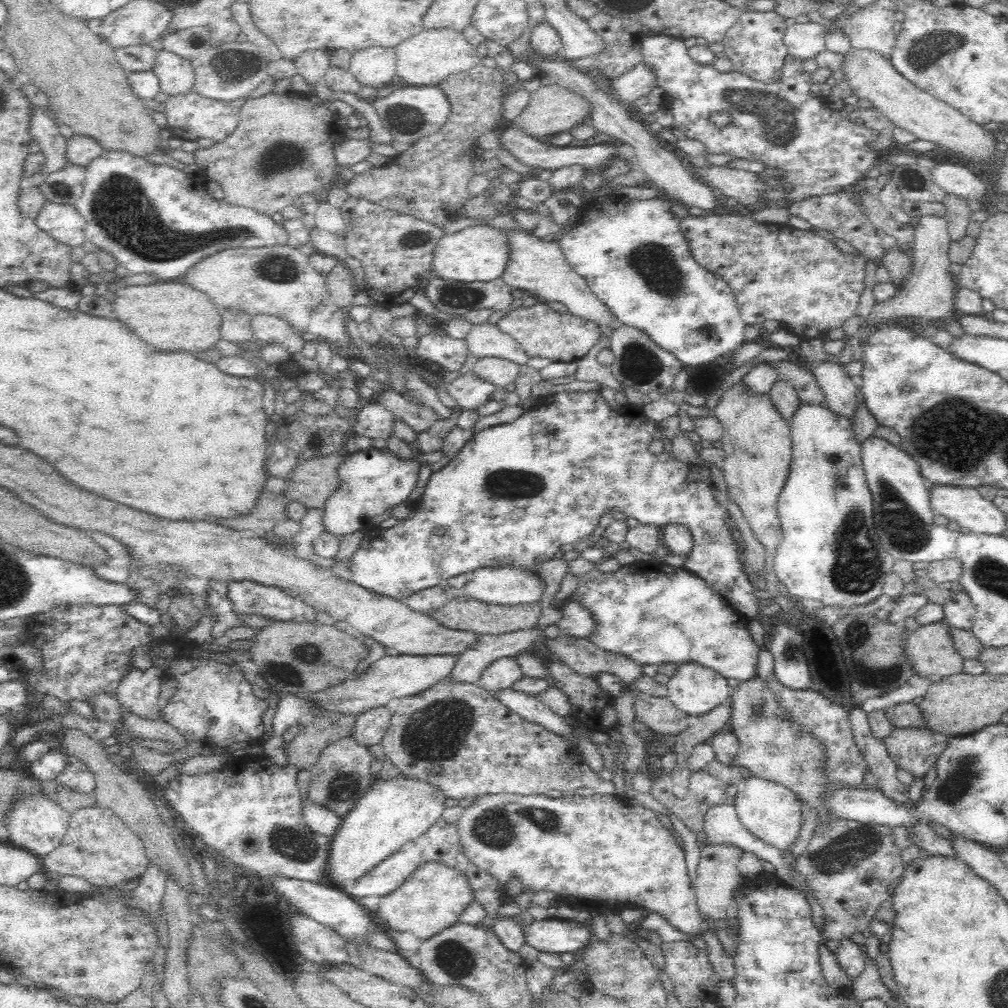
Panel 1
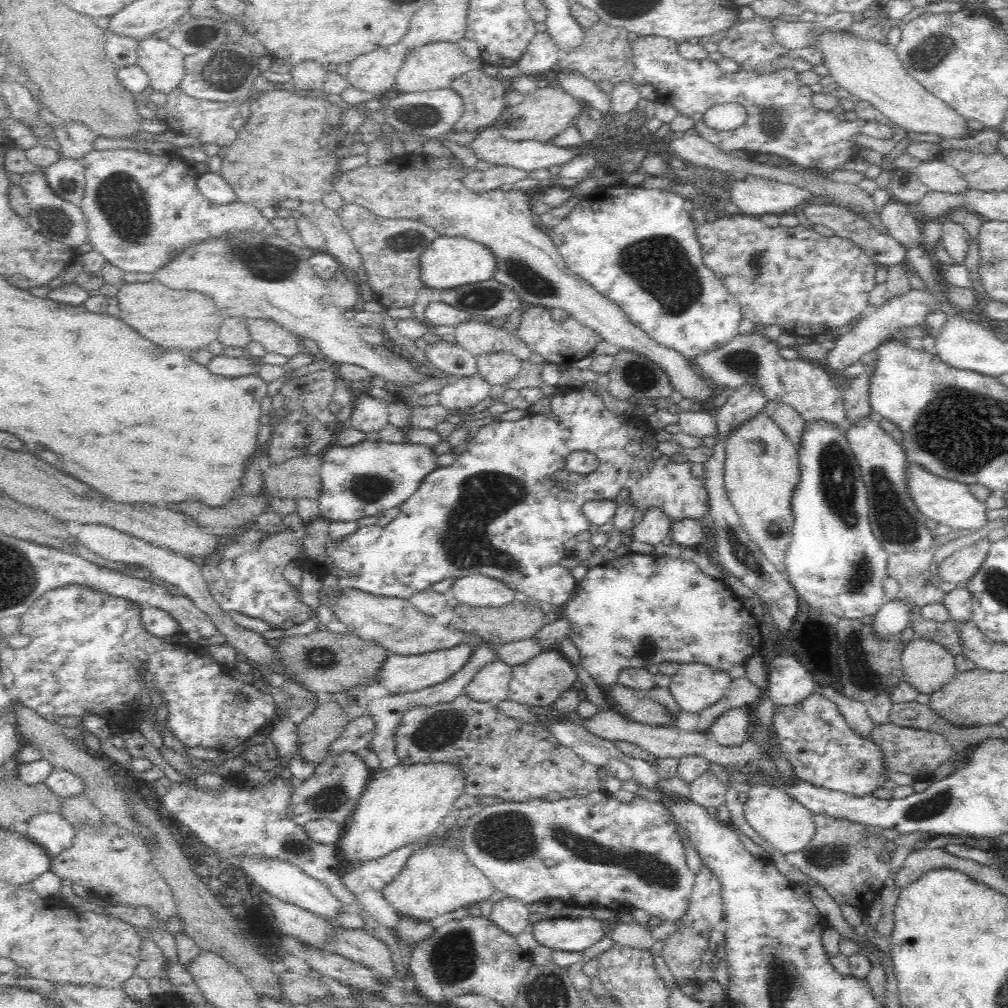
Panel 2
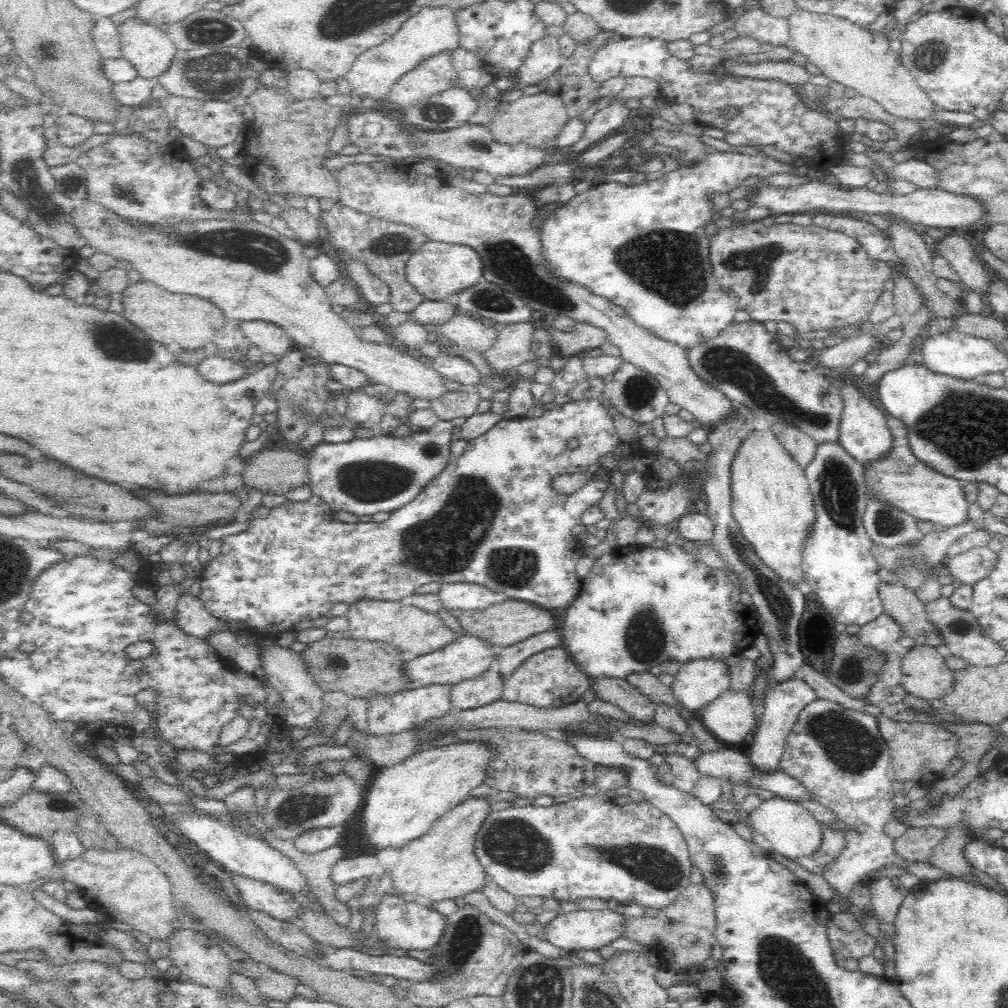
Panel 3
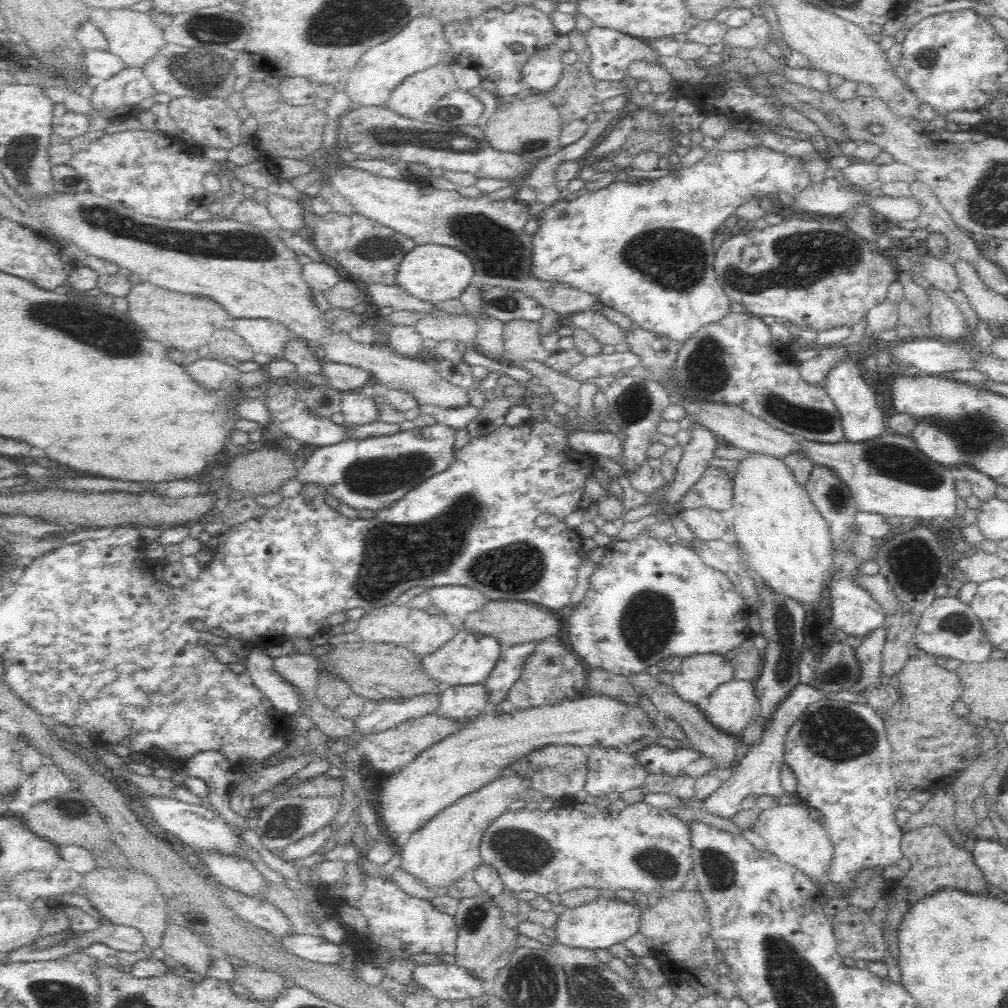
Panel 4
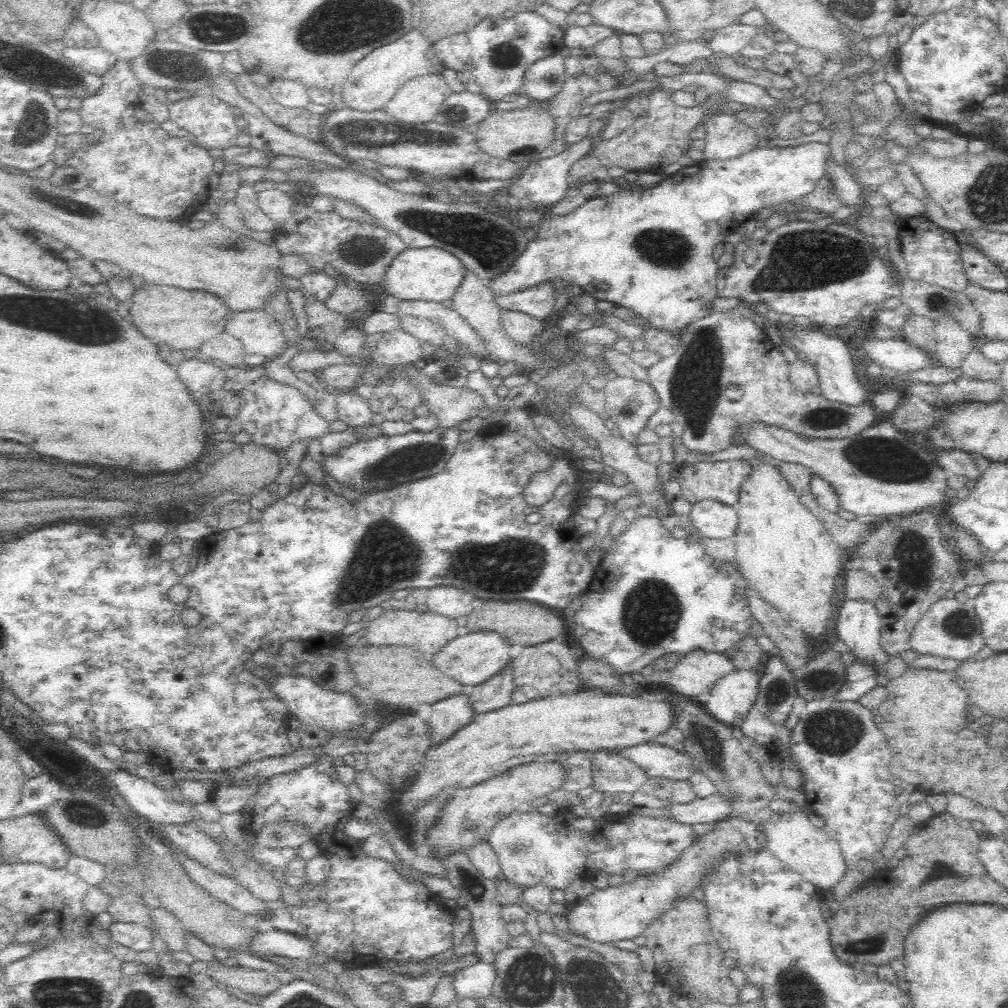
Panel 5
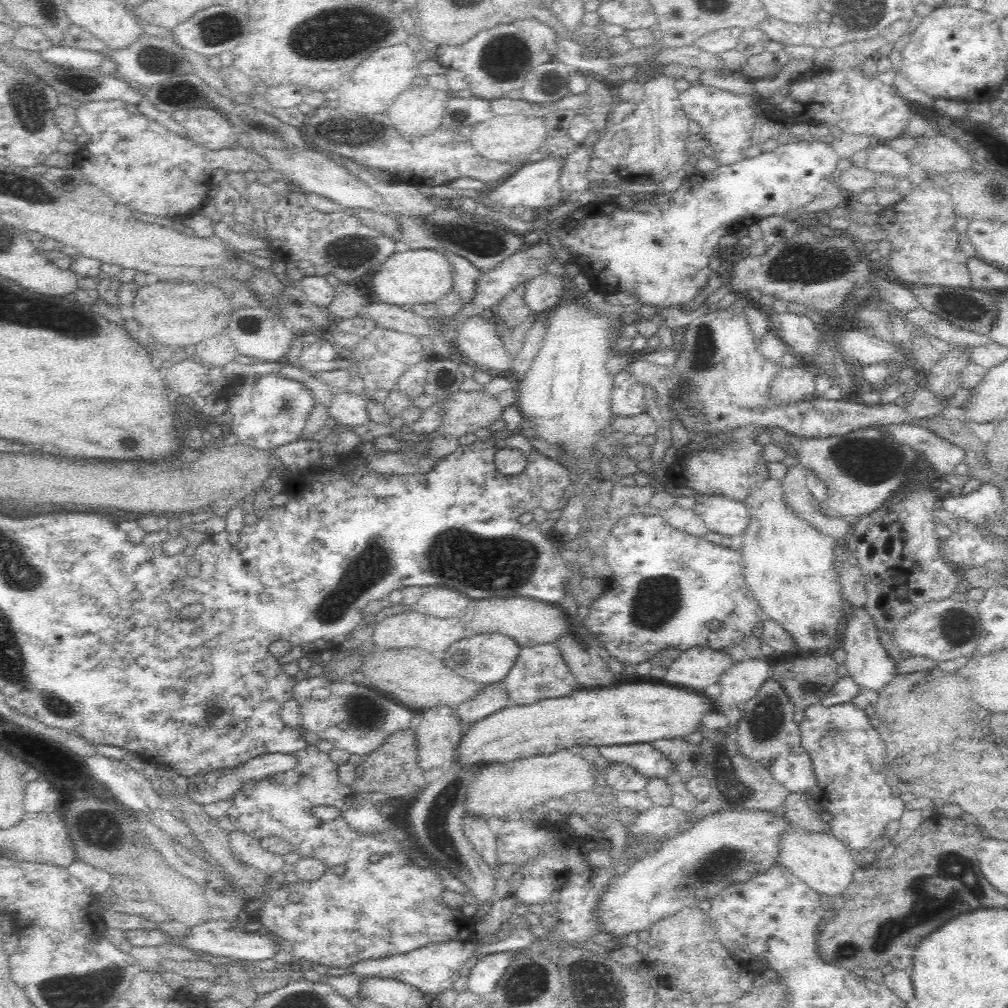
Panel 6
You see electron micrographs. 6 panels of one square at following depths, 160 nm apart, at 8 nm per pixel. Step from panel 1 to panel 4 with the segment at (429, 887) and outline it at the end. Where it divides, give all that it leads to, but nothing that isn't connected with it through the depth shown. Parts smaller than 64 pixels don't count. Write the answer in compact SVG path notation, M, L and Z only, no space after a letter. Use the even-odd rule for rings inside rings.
M514 773L511 776L499 777L486 786L458 798L454 804L440 810L424 826L411 834L408 842L400 848L399 868L421 878L428 885L441 887L453 886L458 878L470 876L481 862L479 848L488 827L509 810L512 802L520 799L520 794L524 794L531 787L532 781L528 777Z

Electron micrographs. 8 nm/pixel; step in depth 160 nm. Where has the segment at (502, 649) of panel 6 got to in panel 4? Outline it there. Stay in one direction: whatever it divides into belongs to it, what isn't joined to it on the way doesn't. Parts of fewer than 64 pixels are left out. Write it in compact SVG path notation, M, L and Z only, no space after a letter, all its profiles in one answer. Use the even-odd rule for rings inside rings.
M470 633L465 640L460 640L460 634L456 634L439 650L422 659L422 669L445 687L482 685L490 677L501 654L501 644L492 635Z

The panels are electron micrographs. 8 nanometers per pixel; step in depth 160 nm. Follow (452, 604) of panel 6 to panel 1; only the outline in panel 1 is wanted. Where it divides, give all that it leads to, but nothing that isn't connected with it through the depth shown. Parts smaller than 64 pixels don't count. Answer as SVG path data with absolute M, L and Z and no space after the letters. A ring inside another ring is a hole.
M510 566L473 570L462 589L475 601L502 606L535 603L543 593L538 575Z

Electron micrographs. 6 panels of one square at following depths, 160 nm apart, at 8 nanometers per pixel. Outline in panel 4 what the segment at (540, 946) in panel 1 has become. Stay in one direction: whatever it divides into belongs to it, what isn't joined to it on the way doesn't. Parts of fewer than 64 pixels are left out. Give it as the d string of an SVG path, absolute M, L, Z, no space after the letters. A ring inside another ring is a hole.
M598 896L586 904L566 909L559 915L555 927L555 940L578 948L606 950L606 948L610 948L619 942L623 943L634 934L639 933L641 912L642 907L638 906L638 902L633 904L626 902L626 899L618 899L618 897Z

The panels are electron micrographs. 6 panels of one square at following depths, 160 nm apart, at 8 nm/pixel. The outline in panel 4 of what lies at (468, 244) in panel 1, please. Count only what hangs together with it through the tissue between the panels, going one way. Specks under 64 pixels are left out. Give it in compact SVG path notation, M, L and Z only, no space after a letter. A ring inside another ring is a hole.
M425 244L414 246L404 255L394 279L396 279L396 284L411 297L436 305L447 300L458 299L462 290L470 284L472 276L474 276L473 262L462 254L462 251L449 246Z

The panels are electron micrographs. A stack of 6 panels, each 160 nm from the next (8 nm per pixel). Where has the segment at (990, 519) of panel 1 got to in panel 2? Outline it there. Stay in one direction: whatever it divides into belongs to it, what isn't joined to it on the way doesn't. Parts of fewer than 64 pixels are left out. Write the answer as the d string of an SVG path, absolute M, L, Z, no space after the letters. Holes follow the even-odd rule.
M907 462L904 466L906 473L906 489L914 503L914 507L937 524L945 524L951 530L962 530L967 533L970 530L978 530L986 526L986 505L976 499L968 489L966 483L954 479L942 478L932 474L929 470L920 466L917 462Z

